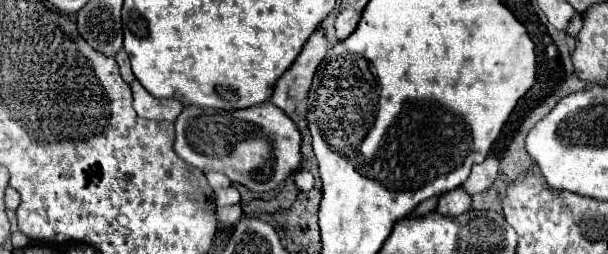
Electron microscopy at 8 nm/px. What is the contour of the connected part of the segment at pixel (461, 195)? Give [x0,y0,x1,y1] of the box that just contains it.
[437,187,471,215]

